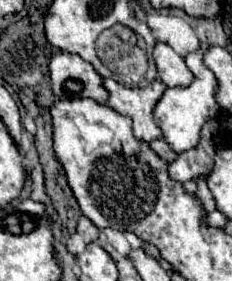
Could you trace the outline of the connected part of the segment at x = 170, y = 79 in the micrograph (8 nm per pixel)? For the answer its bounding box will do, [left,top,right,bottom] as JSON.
[155,43,193,87]

